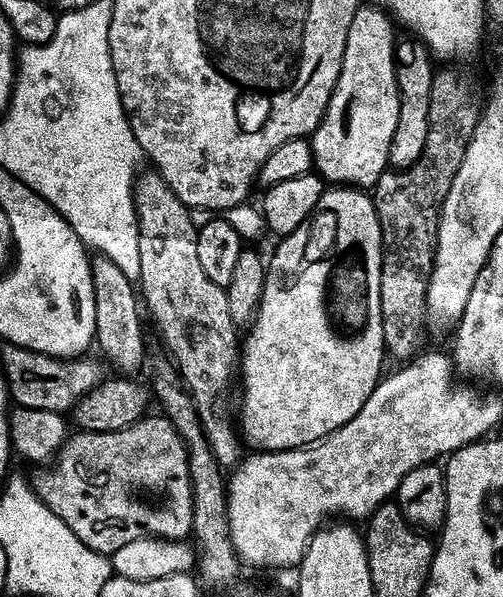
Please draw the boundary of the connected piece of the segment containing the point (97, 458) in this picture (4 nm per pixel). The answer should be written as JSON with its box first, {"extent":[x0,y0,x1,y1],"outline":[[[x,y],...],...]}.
{"extent":[32,417,194,557],"outline":[[[146,417],[141,422],[118,432],[85,432],[71,434],[52,469],[42,469],[32,479],[34,492],[96,553],[112,557],[124,545],[141,539],[186,541],[194,530],[194,486],[190,476],[190,462],[182,438],[165,417]]]}

